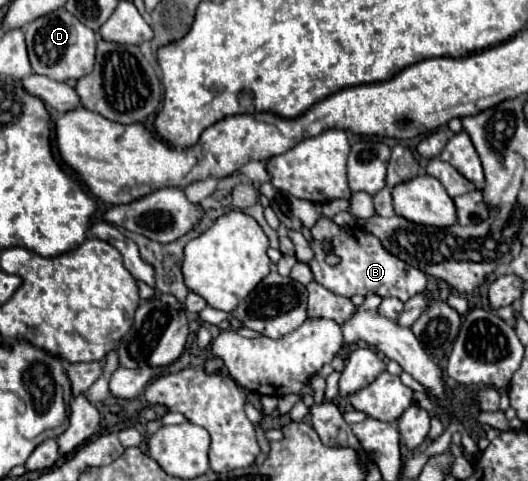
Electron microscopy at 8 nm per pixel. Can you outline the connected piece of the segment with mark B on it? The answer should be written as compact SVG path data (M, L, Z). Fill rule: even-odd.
M320 217L316 221L316 225L310 229L310 233L312 233L310 247L314 251L314 259L308 263L308 267L312 269L314 281L336 295L352 297L352 295L376 293L380 297L398 297L400 301L408 301L410 297L422 293L426 287L426 275L420 269L416 269L416 267L404 263L402 259L394 257L392 253L388 253L382 247L380 239L362 227L352 227L346 233L332 219ZM328 253L336 255L340 259L340 263L328 265L326 263Z

